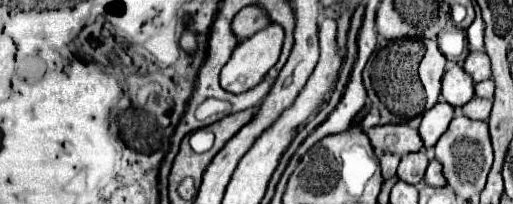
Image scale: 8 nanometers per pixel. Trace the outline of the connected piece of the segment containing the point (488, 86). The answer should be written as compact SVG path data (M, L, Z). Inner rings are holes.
M492 79L480 81L480 83L476 83L474 91L476 91L476 95L482 97L482 99L492 99L492 97L494 97L494 81L492 81Z

